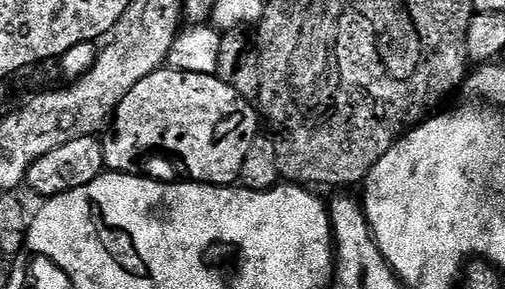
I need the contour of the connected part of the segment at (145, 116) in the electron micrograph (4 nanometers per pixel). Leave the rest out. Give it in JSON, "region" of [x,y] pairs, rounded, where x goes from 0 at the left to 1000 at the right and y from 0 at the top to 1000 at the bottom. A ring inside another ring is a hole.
{"region":[[[315,235],[279,270],[228,370],[216,453],[202,474],[204,564],[222,595],[259,595],[259,567],[281,540],[315,536],[349,567],[372,626],[463,640],[501,478],[517,457],[517,405],[489,339],[428,260]]]}

